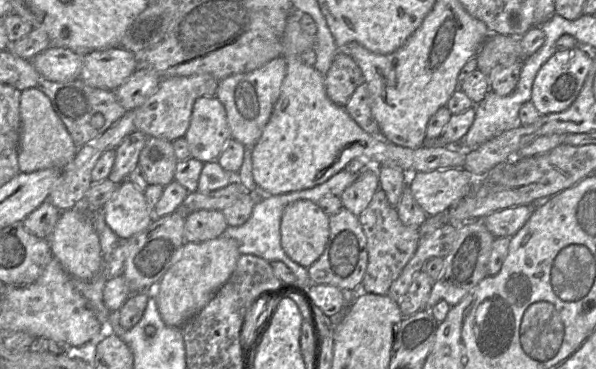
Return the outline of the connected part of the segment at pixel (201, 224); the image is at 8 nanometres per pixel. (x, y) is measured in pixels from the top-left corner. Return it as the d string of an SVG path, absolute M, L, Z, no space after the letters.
M199 210L189 214L184 223L185 242L199 243L223 235L228 227L225 216L219 210Z

